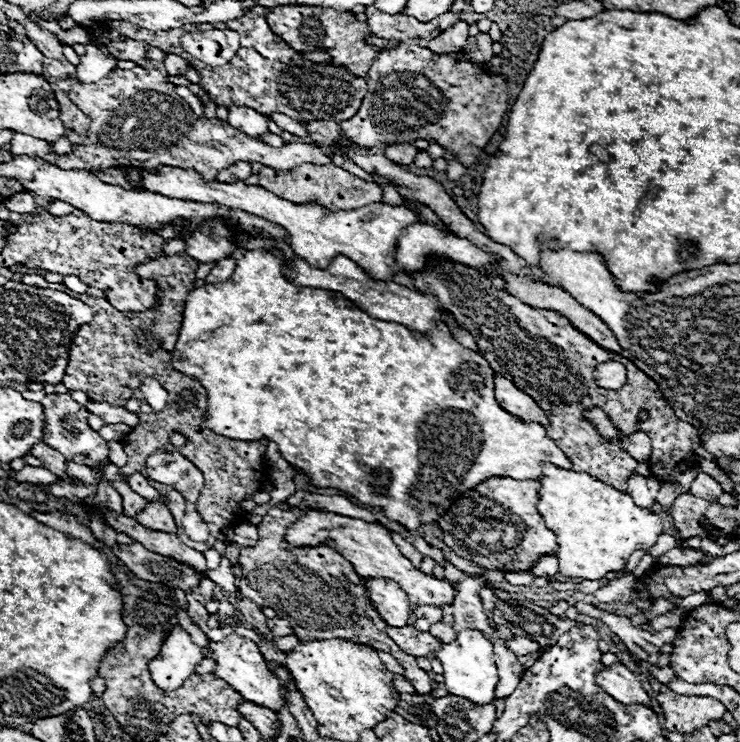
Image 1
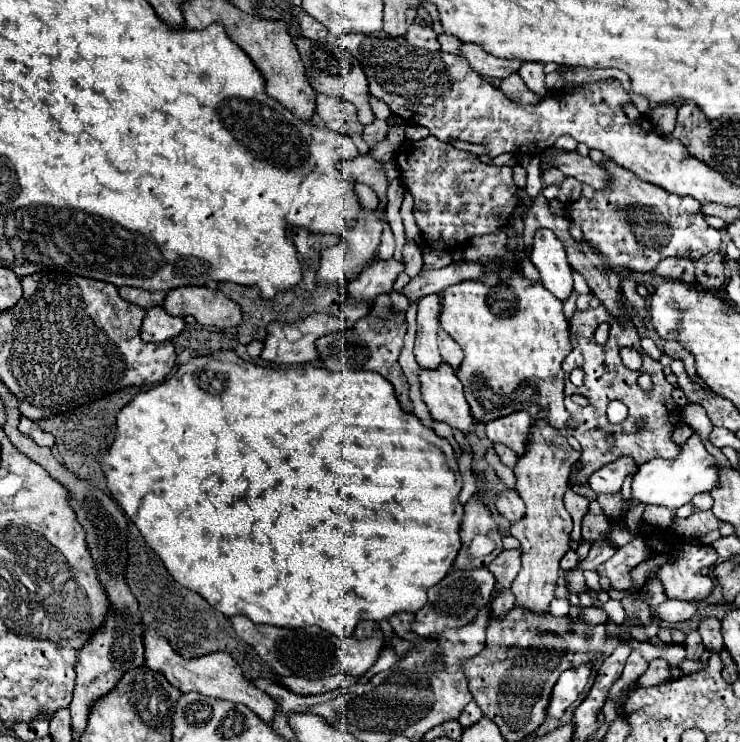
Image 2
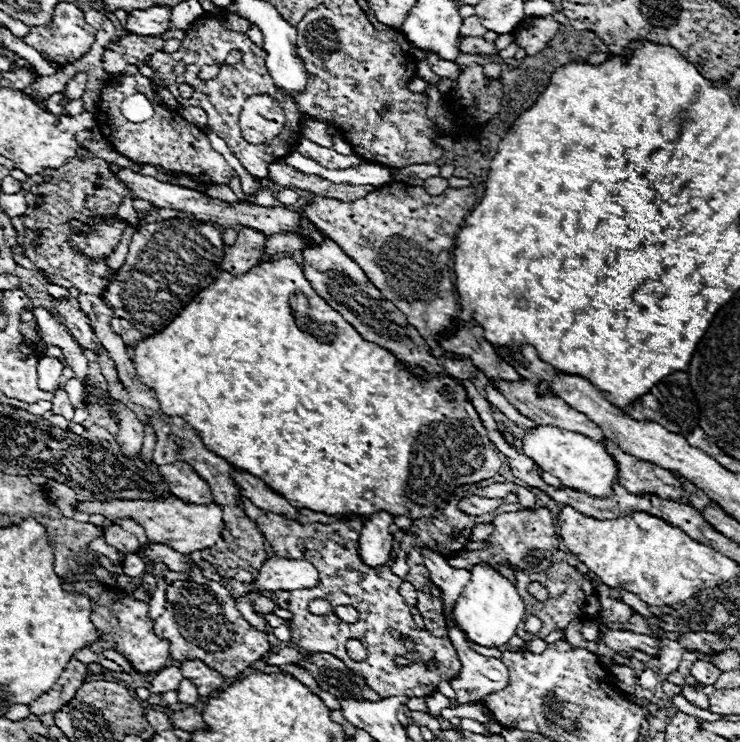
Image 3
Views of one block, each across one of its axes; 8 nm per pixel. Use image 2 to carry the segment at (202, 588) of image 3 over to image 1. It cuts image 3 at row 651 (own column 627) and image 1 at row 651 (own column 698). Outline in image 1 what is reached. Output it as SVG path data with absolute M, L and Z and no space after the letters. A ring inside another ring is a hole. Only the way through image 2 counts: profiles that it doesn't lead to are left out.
M230 634L222 642L210 642L210 650L204 650L204 656L212 656L216 660L216 676L230 682L248 702L254 702L258 706L264 706L268 710L280 712L282 706L286 706L284 696L280 694L280 682L268 668L268 662L258 652L256 642L252 642L246 636Z

